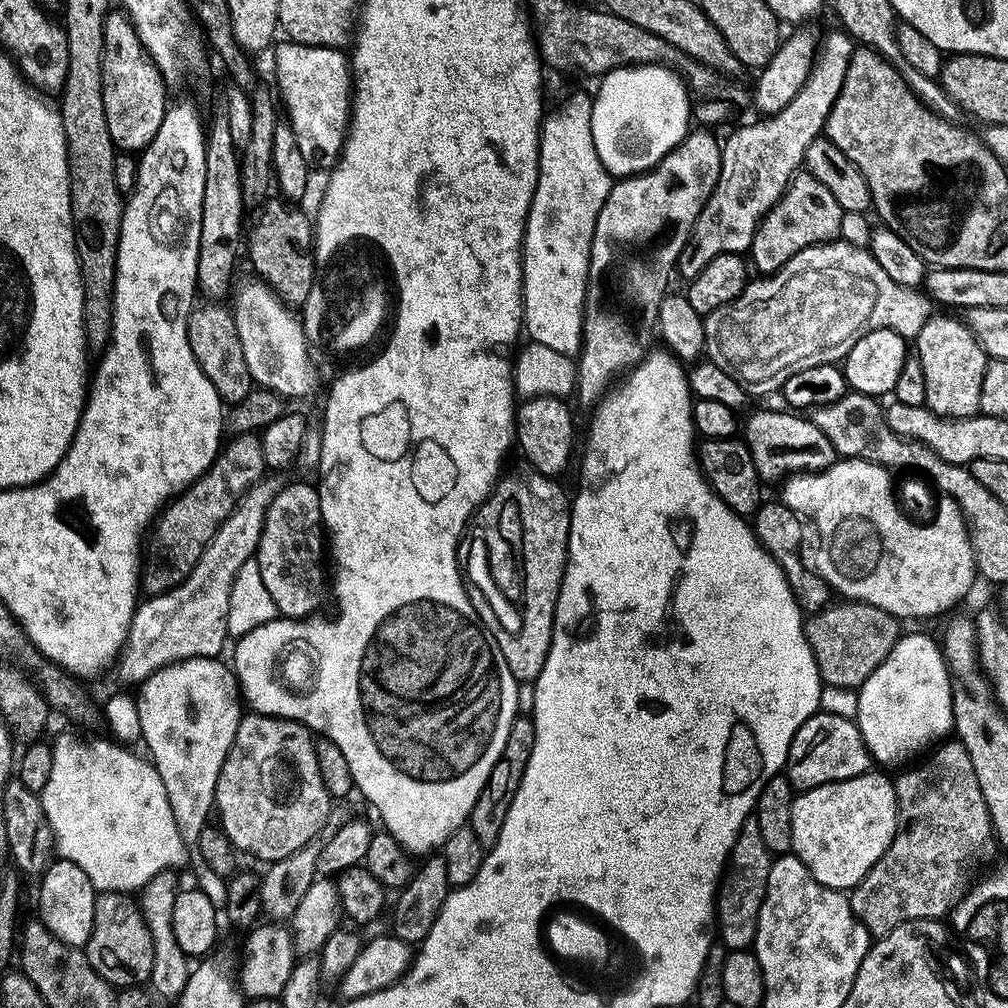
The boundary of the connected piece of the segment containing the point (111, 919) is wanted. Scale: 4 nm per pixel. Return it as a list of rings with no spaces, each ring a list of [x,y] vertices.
[[[122,893],[97,895],[97,916],[86,947],[94,971],[120,990],[135,989],[136,984],[147,985],[155,966],[154,938],[151,937],[141,905],[132,900],[131,895]]]

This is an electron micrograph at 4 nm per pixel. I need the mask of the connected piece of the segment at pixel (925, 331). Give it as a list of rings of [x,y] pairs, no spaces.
[[[937,315],[935,324],[936,328],[932,328],[931,323],[922,324],[921,334],[914,341],[914,348],[920,351],[924,380],[928,383],[927,407],[952,420],[969,420],[972,416],[981,415],[983,379],[990,363],[981,337],[965,321],[964,325],[952,316]]]

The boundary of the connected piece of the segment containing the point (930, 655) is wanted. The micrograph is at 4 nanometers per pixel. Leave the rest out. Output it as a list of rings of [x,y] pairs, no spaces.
[[[901,635],[892,645],[890,655],[884,663],[860,685],[858,710],[854,719],[860,726],[866,746],[872,752],[873,761],[879,763],[881,760],[884,764],[904,764],[907,760],[922,755],[924,751],[927,753],[933,746],[947,741],[954,732],[956,705],[954,681],[941,645],[937,641],[935,644],[928,636]]]

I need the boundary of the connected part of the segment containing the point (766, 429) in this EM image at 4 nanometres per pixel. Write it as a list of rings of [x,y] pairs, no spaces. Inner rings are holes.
[[[756,412],[748,420],[746,443],[752,452],[756,469],[760,471],[761,481],[783,481],[797,474],[823,472],[825,468],[832,468],[838,463],[830,438],[826,438],[826,434],[822,434],[811,419],[799,420],[791,416],[796,414],[788,412]]]

